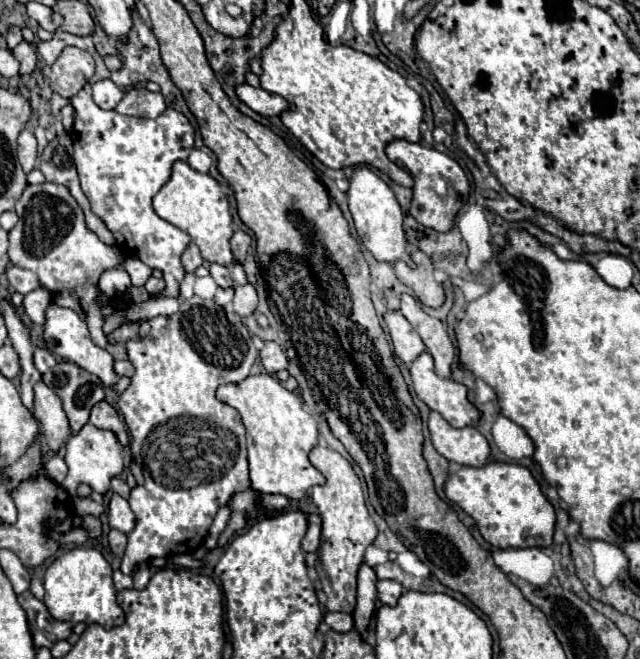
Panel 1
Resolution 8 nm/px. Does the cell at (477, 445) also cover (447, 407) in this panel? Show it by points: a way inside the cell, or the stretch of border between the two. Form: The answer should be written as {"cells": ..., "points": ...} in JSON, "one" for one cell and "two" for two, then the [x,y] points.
{"cells":"two","points":[[431,411],[439,412],[453,428],[465,428],[468,425],[475,425]]}

